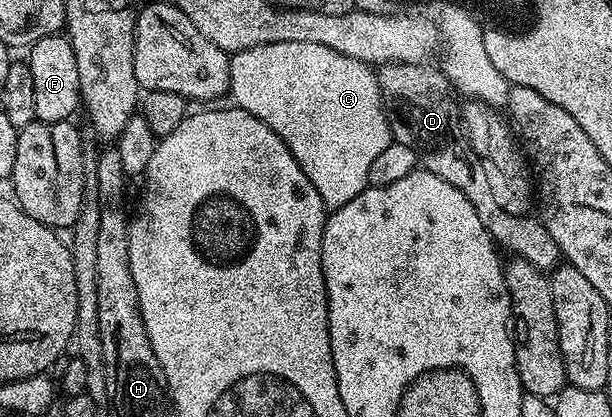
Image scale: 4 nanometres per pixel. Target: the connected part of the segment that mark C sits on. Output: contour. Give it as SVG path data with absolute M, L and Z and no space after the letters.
M269 42L233 51L230 54L228 94L234 97L233 105L237 109L256 116L256 120L268 124L268 128L284 140L286 149L296 156L296 164L300 164L304 176L312 180L312 188L320 192L320 200L330 212L348 204L348 200L367 189L374 161L392 146L377 73L367 63L352 60L352 56L344 56L332 48L324 48L324 44Z

